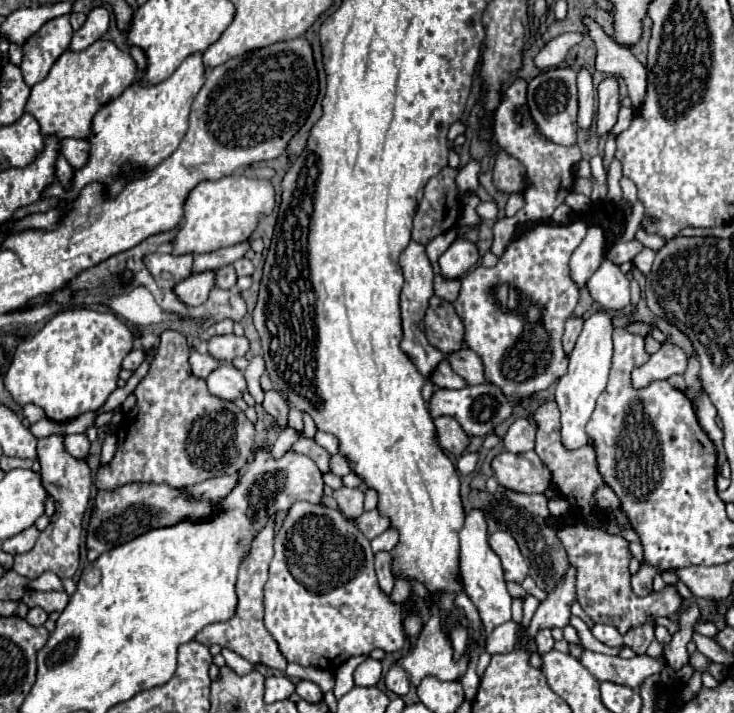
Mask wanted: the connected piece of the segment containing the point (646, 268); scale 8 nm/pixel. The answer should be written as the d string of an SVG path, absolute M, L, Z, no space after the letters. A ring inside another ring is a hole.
M644 248L636 258L634 258L634 266L646 276L648 272L650 272L650 266L652 266L652 262L654 262L654 252L650 250L650 248Z

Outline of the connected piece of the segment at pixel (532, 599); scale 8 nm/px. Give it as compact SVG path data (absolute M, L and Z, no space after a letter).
M532 594L526 596L526 600L524 600L524 620L522 620L524 622L524 628L528 626L528 622L530 622L534 610L538 608L538 604L540 604L540 600L536 596L532 596Z

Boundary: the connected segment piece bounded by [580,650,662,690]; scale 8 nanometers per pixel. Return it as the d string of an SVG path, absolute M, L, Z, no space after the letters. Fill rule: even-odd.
M584 650L580 662L590 670L596 680L608 680L634 690L640 688L640 684L650 674L658 674L662 668L662 664L650 656L636 656L632 660L624 660L620 656L606 656L592 650Z

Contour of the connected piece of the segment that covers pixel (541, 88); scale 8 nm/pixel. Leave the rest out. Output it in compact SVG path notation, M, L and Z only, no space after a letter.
M552 68L528 82L528 108L534 118L538 132L544 138L550 138L554 144L572 146L576 144L576 112L578 112L578 98L576 98L576 72L572 68Z

